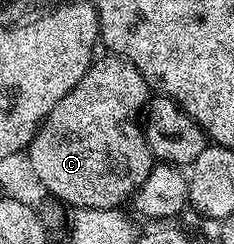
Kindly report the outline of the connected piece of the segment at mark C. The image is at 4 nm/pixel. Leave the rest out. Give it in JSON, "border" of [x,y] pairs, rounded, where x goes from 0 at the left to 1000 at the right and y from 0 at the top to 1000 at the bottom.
{"border":[[[410,234],[363,311],[346,311],[321,357],[261,393],[261,410],[244,410],[171,516],[167,545],[107,619],[115,668],[197,791],[218,811],[291,828],[303,852],[483,861],[521,848],[521,828],[538,811],[547,824],[620,754],[654,684],[654,635],[603,512],[603,471],[637,414],[628,332],[530,238],[453,234]]]}

